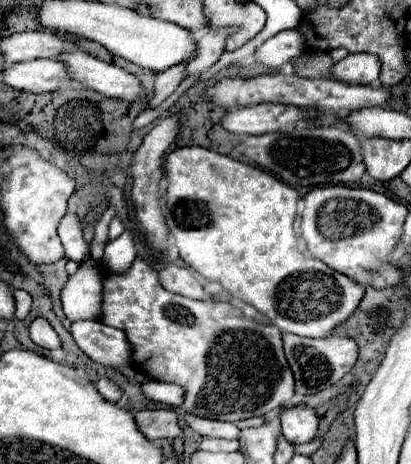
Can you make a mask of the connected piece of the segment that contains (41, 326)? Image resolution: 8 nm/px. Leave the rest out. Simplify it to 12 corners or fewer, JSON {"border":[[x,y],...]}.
{"border":[[45,318],[29,326],[31,340],[47,350],[61,346],[59,336]]}

